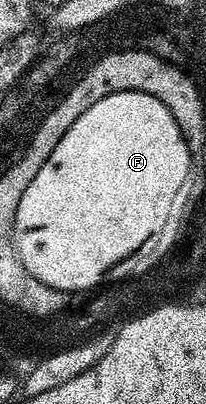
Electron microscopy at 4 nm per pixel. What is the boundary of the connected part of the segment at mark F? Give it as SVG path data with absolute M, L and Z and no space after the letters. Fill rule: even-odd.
M114 93L89 107L65 131L61 143L53 147L49 159L37 171L37 179L25 187L25 195L21 195L21 207L17 207L17 245L23 249L23 262L25 267L41 283L58 285L62 290L78 291L77 289L87 287L90 281L97 281L98 273L103 273L103 268L111 264L112 259L121 256L121 251L130 251L135 248L135 243L139 239L145 239L146 233L151 233L151 225L159 223L159 209L162 210L162 217L168 214L168 209L173 205L173 199L181 188L181 180L186 171L185 161L187 154L183 151L183 145L179 143L183 140L183 133L177 127L173 115L166 109L157 97L148 93Z

